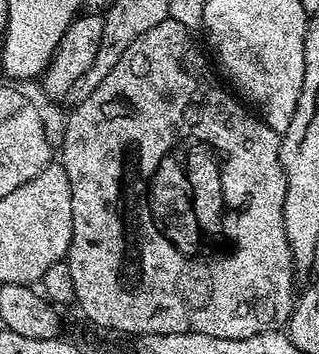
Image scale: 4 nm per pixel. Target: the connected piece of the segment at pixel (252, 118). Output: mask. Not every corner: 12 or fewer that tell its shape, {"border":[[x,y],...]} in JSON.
{"border":[[152,25],[73,108],[74,303],[295,307],[279,132]]}

